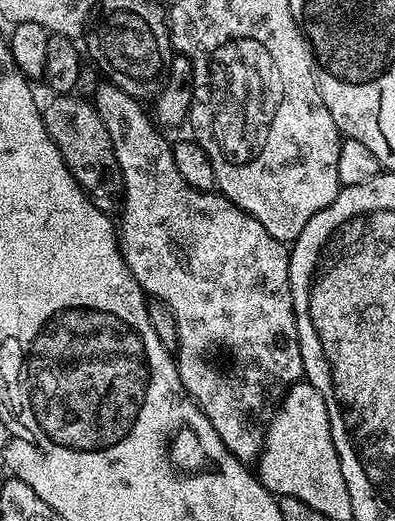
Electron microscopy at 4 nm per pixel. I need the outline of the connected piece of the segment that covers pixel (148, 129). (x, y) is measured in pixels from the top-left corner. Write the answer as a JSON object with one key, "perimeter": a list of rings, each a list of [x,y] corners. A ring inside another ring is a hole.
{"perimeter":[[[103,81],[103,84],[95,91],[95,99],[93,98],[93,106],[96,111],[99,112],[101,121],[105,125],[105,129],[109,135],[109,141],[113,147],[113,153],[115,154],[115,160],[119,166],[119,179],[121,180],[121,195],[123,191],[123,208],[119,211],[119,219],[117,215],[117,234],[119,237],[119,252],[123,255],[123,260],[127,262],[127,268],[131,270],[131,275],[136,281],[139,282],[140,287],[143,288],[144,292],[152,300],[163,303],[164,306],[168,307],[171,311],[171,315],[175,318],[175,324],[177,325],[177,337],[179,338],[179,350],[177,352],[177,358],[179,358],[179,379],[177,375],[177,383],[180,388],[185,392],[188,399],[195,404],[196,407],[202,411],[203,415],[206,417],[208,422],[211,423],[212,429],[215,431],[220,442],[223,443],[223,448],[229,452],[231,455],[235,455],[238,459],[244,461],[255,461],[259,458],[259,453],[263,449],[263,436],[265,434],[265,416],[268,414],[267,407],[263,404],[263,399],[267,399],[270,395],[278,396],[280,392],[284,390],[291,382],[294,382],[299,376],[302,376],[303,369],[301,363],[301,352],[298,348],[298,337],[297,337],[297,327],[295,326],[294,311],[293,311],[293,297],[290,296],[290,281],[289,281],[289,261],[290,257],[288,255],[288,248],[284,244],[280,243],[279,240],[274,239],[269,233],[265,233],[265,229],[259,221],[252,217],[252,215],[247,215],[244,211],[240,211],[238,207],[231,206],[222,195],[218,193],[212,193],[211,191],[198,191],[196,188],[189,186],[182,179],[181,173],[177,171],[177,165],[174,164],[174,153],[172,151],[172,144],[170,142],[166,143],[161,136],[155,132],[157,130],[156,124],[153,122],[152,116],[147,115],[143,112],[142,107],[139,105],[140,100],[134,95],[125,93],[120,87],[115,86],[114,83],[110,81]]]}

